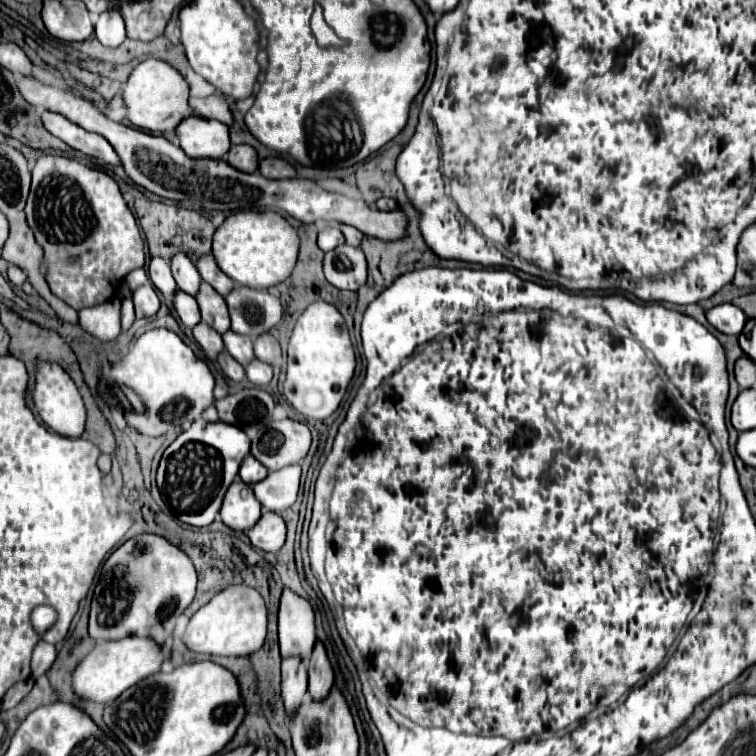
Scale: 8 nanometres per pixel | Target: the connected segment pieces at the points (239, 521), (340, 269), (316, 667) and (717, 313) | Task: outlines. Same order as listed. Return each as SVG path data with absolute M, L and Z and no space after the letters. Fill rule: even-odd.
M234 481L226 491L220 517L224 525L234 531L248 531L254 527L260 519L260 503L254 499L252 487L242 481Z
M338 245L324 255L324 275L338 289L358 291L366 283L366 257L358 247Z
M318 641L308 667L308 693L314 701L324 701L334 685L334 673L326 657L324 645Z
M732 303L718 305L710 309L710 325L726 335L740 335L746 325L746 315Z

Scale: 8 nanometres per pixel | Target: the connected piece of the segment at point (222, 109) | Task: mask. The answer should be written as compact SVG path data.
M220 93L210 95L210 97L190 97L188 99L190 107L194 113L198 113L204 119L218 119L226 125L232 123L232 111L230 107L222 101Z

